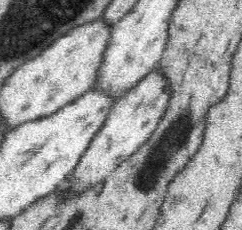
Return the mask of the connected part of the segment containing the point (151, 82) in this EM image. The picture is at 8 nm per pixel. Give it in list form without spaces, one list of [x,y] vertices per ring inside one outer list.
[[[158,64],[139,78],[133,89],[121,94],[114,101],[113,109],[106,117],[105,125],[93,137],[93,141],[87,147],[86,153],[83,153],[75,171],[67,177],[66,187],[73,188],[73,190],[89,190],[99,187],[122,161],[147,143],[169,107],[173,87],[171,78],[163,72],[161,64]]]

